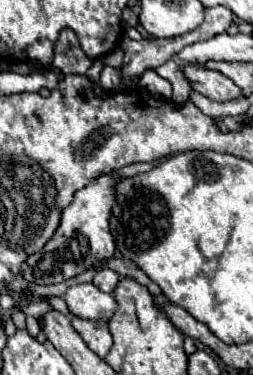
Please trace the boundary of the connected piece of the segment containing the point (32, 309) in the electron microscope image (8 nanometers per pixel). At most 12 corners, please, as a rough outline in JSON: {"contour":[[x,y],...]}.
{"contour":[[45,299],[33,300],[24,307],[25,313],[37,319],[49,310],[50,304]]}

